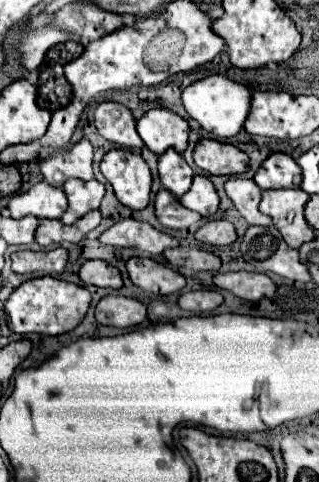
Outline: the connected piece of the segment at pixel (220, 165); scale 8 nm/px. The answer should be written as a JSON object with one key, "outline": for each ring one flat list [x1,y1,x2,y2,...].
{"outline":[[209,138,197,142,193,158,201,170,217,176,243,174,249,168,249,156,243,150]]}

